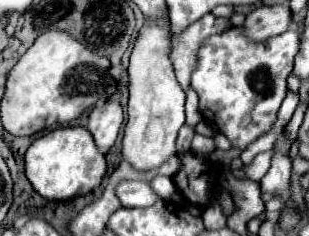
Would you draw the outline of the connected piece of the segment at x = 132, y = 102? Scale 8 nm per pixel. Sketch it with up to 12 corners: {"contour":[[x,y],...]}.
{"contour":[[145,21],[129,63],[123,157],[175,155],[185,93],[169,25]]}

